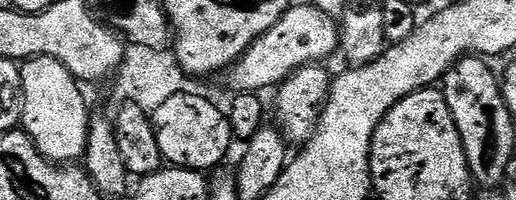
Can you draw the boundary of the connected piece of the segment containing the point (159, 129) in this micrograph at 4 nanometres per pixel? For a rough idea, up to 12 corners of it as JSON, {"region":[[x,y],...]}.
{"region":[[191,90],[151,113],[164,160],[201,174],[234,145],[228,117]]}

